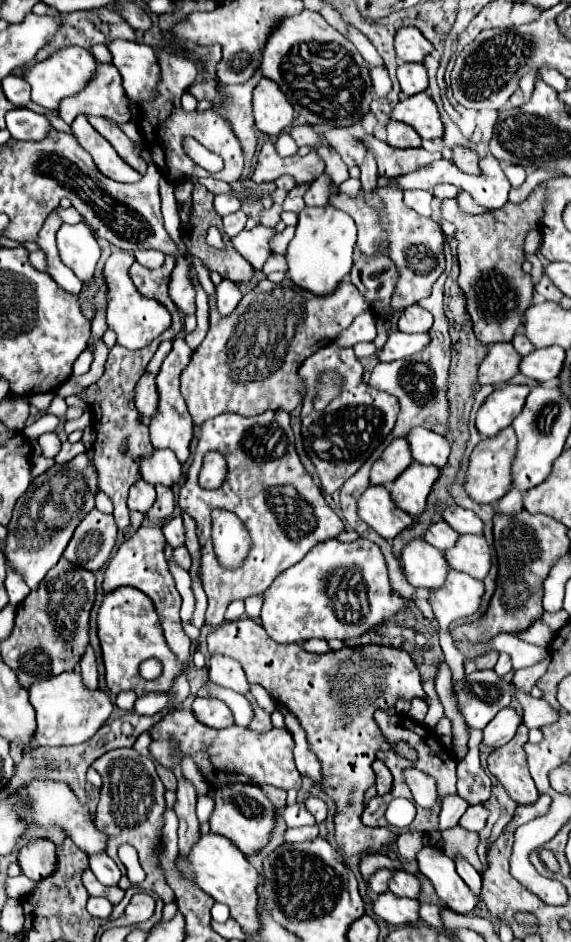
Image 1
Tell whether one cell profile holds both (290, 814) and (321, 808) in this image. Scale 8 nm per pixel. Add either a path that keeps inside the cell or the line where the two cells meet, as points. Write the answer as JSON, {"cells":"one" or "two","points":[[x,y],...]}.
{"cells":"two","points":[[304,803],[305,807],[307,808],[307,811],[309,811],[309,813],[311,813],[311,815],[316,819],[316,824]]}

